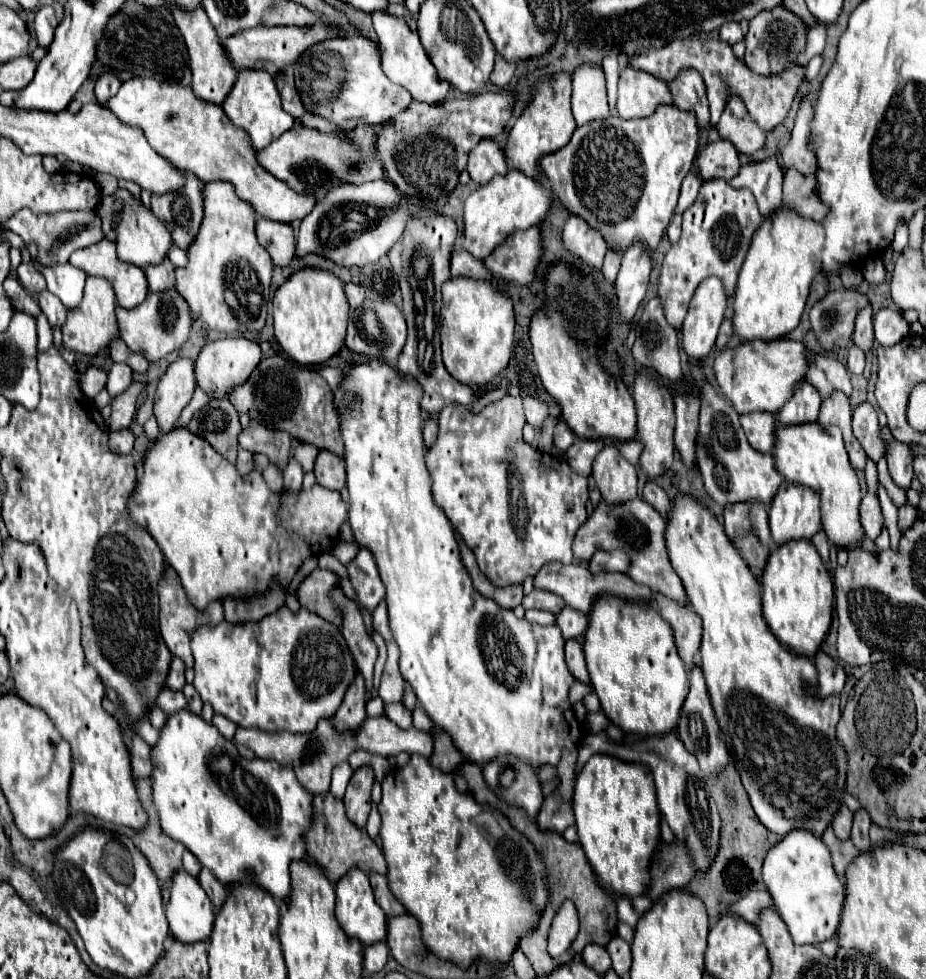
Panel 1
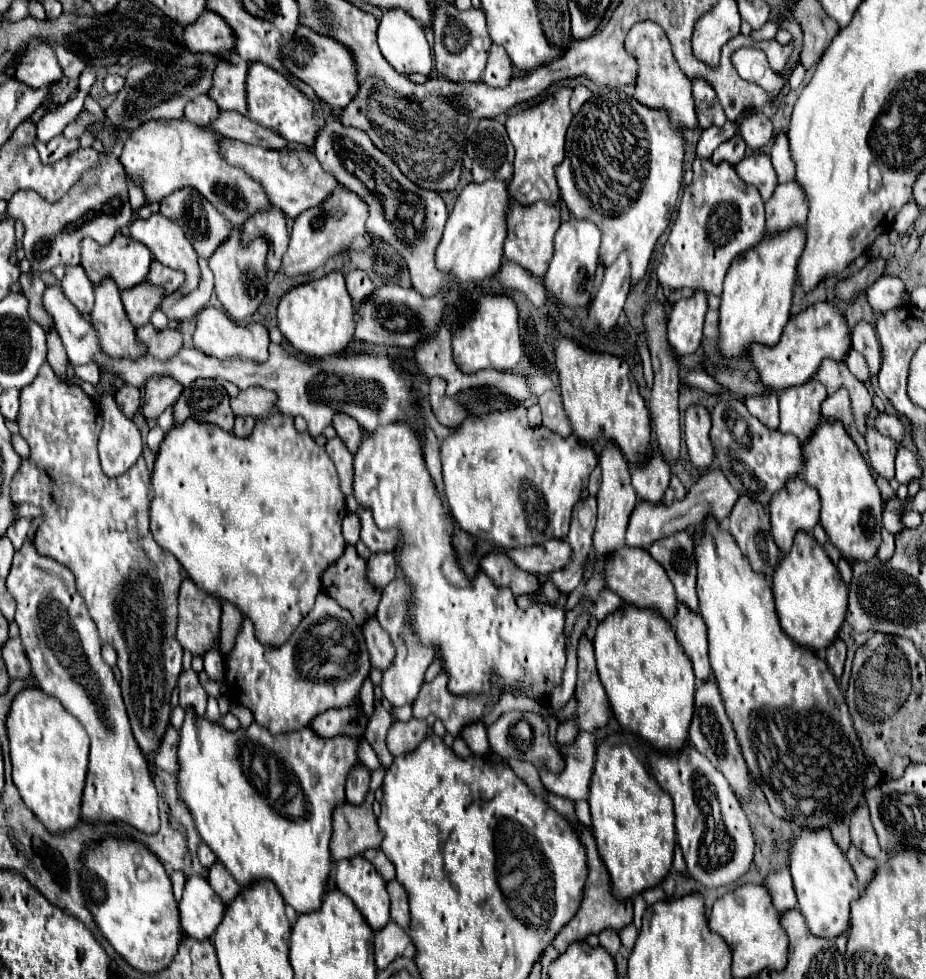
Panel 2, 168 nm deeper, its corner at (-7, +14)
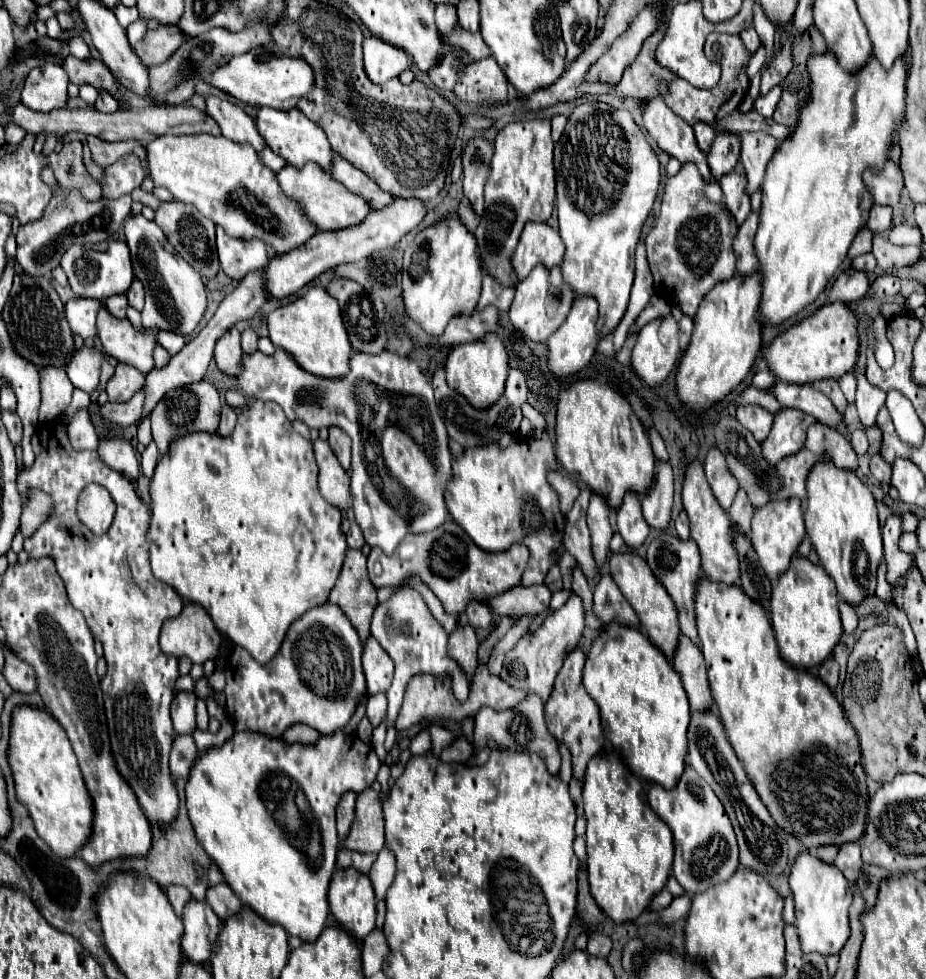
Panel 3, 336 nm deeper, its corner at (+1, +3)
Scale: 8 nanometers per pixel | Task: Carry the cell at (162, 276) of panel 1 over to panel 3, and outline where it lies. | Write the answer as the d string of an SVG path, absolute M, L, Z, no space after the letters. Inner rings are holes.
M139 279L133 281L131 289L127 291L127 299L129 299L129 305L135 307L137 311L143 309L143 301L145 301L145 289L143 289L143 283Z

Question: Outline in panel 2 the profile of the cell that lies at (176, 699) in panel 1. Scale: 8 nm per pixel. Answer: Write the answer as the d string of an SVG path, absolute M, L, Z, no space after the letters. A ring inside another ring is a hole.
M187 670L179 676L179 706L183 710L193 708L197 716L205 716L205 706L207 706L207 692L199 684L197 672Z

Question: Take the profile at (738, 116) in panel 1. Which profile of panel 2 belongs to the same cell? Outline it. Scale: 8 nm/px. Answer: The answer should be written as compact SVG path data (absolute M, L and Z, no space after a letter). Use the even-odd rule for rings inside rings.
M745 114L739 122L739 132L751 150L759 150L773 140L773 124L765 114L763 118L757 114Z

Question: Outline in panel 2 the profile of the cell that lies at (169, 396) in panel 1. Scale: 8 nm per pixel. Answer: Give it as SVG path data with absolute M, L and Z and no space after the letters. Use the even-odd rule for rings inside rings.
M155 376L145 384L145 400L143 400L143 416L157 418L163 410L173 406L183 392L183 386L169 376Z

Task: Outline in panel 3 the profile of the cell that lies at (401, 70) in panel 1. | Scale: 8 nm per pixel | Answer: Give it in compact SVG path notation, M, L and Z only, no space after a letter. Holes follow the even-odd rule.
M371 35L363 41L365 71L373 83L387 83L411 67L409 55L383 39Z

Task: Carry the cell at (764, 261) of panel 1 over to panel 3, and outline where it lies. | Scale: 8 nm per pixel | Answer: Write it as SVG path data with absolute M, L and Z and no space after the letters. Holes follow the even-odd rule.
M761 273L735 275L729 281L719 281L701 301L691 343L677 369L677 393L689 409L703 411L721 401L751 371L753 361L761 351L761 291Z

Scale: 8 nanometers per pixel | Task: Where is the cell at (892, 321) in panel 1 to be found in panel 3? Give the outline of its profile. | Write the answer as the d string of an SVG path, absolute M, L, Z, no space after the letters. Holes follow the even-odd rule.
M849 269L837 275L835 285L829 293L829 301L843 301L843 303L859 301L863 299L867 289L869 289L869 277L865 273Z

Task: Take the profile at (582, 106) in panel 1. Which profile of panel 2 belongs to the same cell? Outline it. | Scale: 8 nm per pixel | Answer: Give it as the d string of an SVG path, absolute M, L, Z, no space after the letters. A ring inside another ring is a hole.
M577 86L571 94L571 100L569 100L569 108L571 112L577 112L581 108L583 102L587 102L591 98L591 92L585 88L585 86Z

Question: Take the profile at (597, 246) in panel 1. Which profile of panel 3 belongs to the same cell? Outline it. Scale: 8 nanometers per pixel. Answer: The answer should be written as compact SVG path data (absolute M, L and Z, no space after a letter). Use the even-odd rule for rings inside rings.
M537 265L529 273L527 279L517 283L517 295L509 309L509 319L511 319L513 327L517 331L521 331L523 335L527 335L529 339L547 341L553 335L553 331L557 331L557 327L561 327L561 323L569 315L573 303L575 303L575 291L565 283L565 279L561 275L561 265L551 267L551 269L545 265Z

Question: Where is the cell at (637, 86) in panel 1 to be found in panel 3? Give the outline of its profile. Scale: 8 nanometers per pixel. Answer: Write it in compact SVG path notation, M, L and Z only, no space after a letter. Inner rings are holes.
M663 95L647 99L645 105L641 107L641 115L643 115L643 125L647 133L657 141L657 145L665 153L679 159L681 163L687 163L687 161L695 163L699 173L705 179L711 179L705 153L701 153L697 147L693 127L685 123L685 119L677 117L675 111L671 111Z

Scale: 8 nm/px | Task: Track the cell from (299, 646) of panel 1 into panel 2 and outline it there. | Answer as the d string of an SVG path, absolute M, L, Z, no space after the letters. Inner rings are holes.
M325 592L317 596L313 610L301 620L301 624L295 628L295 632L289 636L289 640L281 648L271 648L271 646L261 644L255 638L251 620L245 618L237 634L235 648L227 656L227 662L225 662L225 678L227 678L227 686L233 700L249 708L255 716L255 722L269 728L269 732L273 734L291 732L295 728L305 728L317 714L325 710L347 708L349 704L357 704L361 684L369 676L369 670L371 670L371 662L369 662L361 626L355 624L349 610L341 608Z

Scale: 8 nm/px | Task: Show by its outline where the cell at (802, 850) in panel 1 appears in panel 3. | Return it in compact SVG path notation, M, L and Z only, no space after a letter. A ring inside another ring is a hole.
M803 851L797 855L791 873L789 873L789 887L795 899L795 927L799 933L799 941L801 941L801 949L805 953L821 953L821 955L831 955L831 953L839 953L843 949L843 945L849 939L849 907L853 903L853 887L851 883L841 875L841 871L837 871L835 865L823 863L821 859L817 859L815 855L811 855L809 851Z

